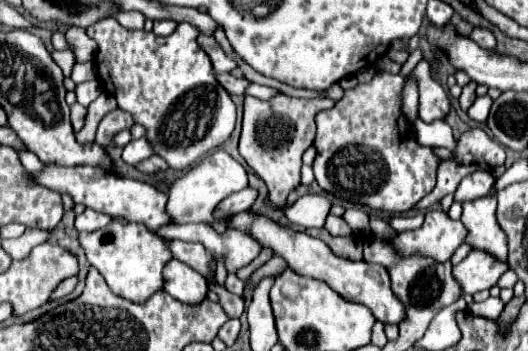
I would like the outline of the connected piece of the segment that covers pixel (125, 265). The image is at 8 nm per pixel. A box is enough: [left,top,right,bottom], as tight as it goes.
[78,219,172,303]

